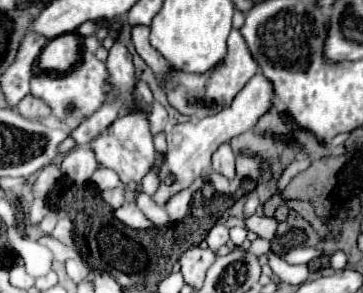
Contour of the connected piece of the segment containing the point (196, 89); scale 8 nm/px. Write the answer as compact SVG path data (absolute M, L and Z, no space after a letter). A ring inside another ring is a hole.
M231 30L229 40L227 40L227 56L217 66L213 66L213 70L207 70L205 74L185 74L185 72L169 66L169 76L165 80L161 80L161 88L163 88L169 104L177 112L181 112L193 120L201 120L201 118L229 106L229 102L233 102L233 98L255 76L255 72L257 72L257 62L253 60L241 32Z

